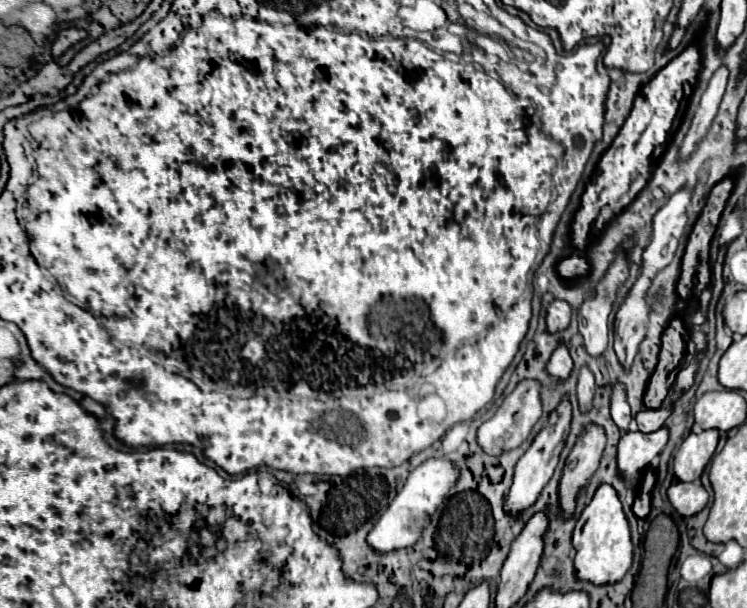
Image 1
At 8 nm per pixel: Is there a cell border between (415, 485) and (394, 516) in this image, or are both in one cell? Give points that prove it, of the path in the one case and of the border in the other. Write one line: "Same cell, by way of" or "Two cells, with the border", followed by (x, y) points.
Same cell, by way of (401, 501)

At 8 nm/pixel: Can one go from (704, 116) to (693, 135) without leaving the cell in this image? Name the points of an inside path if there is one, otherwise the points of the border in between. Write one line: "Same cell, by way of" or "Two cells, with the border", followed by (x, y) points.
Same cell, by way of (701, 126)

